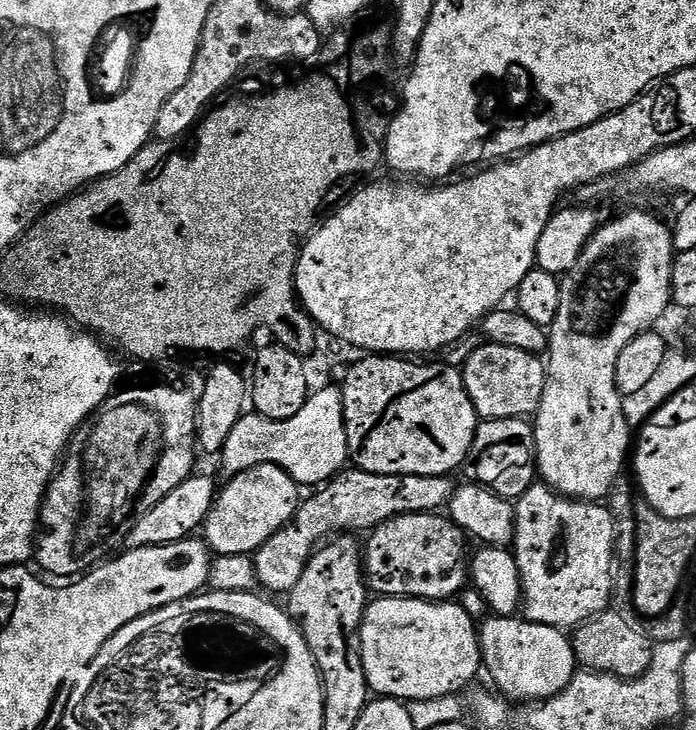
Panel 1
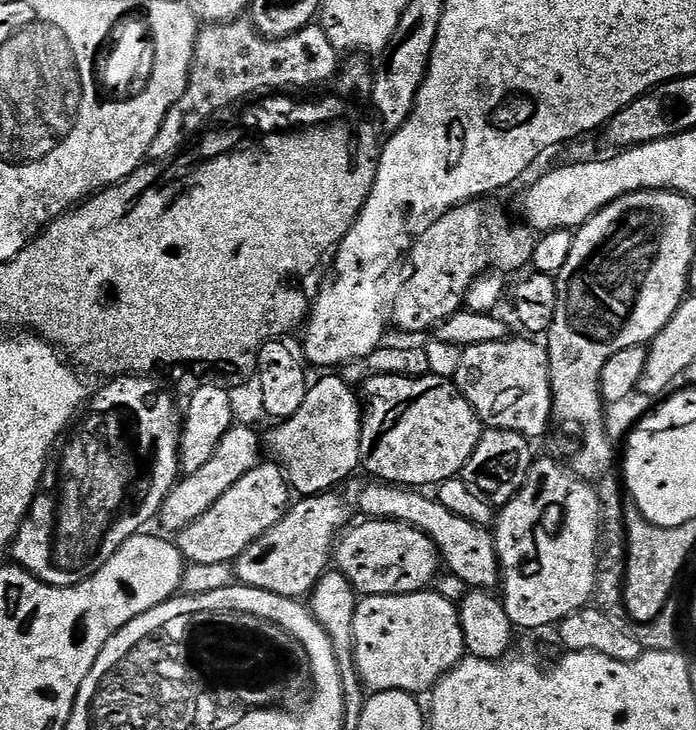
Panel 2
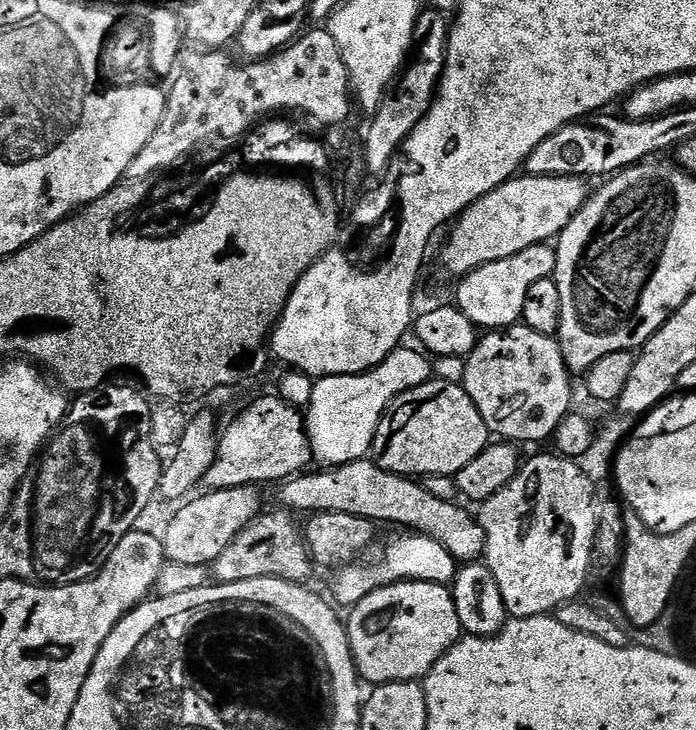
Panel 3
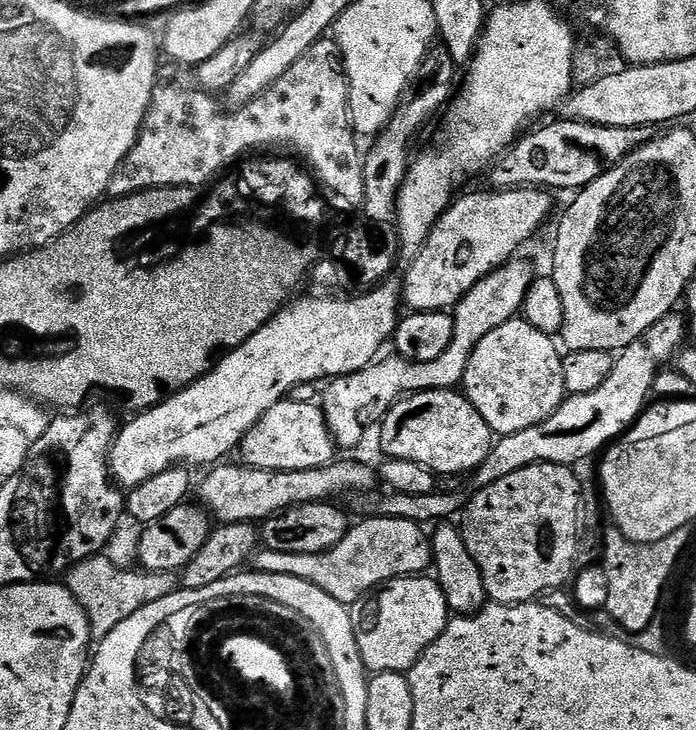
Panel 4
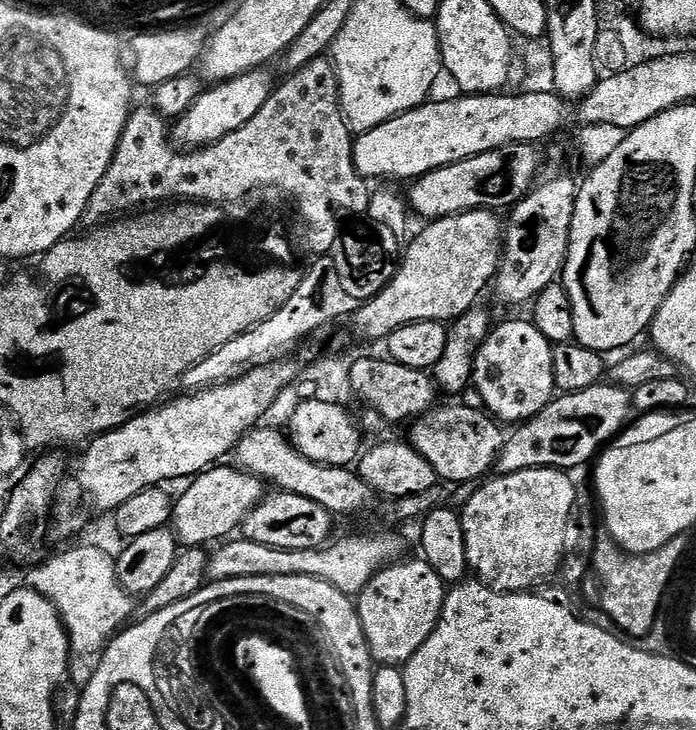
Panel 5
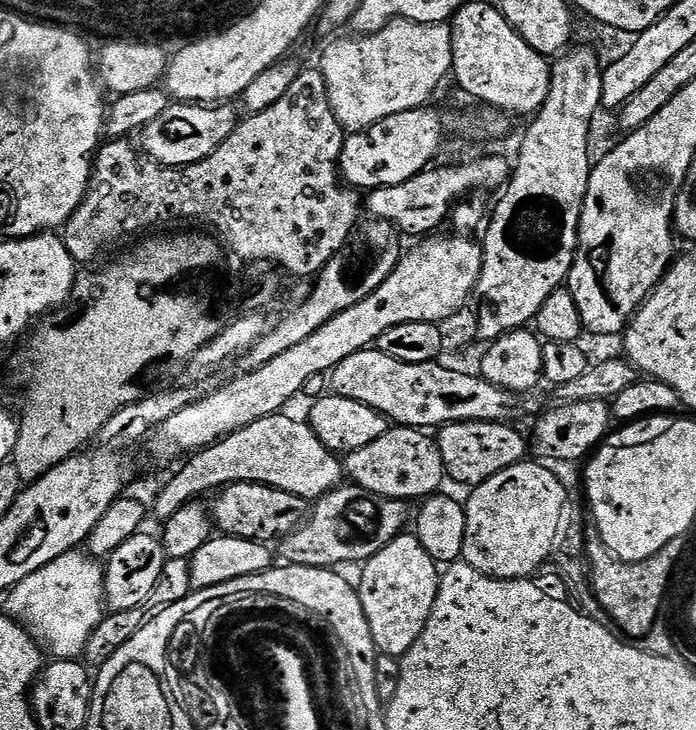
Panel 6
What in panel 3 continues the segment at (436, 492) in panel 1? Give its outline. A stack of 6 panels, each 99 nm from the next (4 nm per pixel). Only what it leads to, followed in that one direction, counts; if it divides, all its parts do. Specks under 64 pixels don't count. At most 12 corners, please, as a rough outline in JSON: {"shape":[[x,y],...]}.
{"shape":[[287,511],[257,516],[210,565],[215,583],[307,581],[314,565]]}

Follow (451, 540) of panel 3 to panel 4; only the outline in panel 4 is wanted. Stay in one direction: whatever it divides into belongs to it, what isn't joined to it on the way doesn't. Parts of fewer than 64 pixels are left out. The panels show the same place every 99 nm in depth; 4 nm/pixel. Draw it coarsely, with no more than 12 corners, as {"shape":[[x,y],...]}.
{"shape":[[339,459],[302,471],[215,465],[200,494],[223,524],[263,522],[378,484]]}

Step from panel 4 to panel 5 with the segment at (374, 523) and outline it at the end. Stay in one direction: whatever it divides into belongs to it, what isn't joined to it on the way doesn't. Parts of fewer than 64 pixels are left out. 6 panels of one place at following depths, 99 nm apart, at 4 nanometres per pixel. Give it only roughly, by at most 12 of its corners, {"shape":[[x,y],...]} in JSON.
{"shape":[[394,532],[282,551],[234,538],[212,580],[306,574],[360,594],[405,557]]}

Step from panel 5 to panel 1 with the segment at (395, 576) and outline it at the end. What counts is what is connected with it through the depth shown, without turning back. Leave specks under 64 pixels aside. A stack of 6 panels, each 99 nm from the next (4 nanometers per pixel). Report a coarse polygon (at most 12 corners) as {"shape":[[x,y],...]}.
{"shape":[[373,599],[360,623],[369,689],[455,696],[482,672],[459,602]]}

